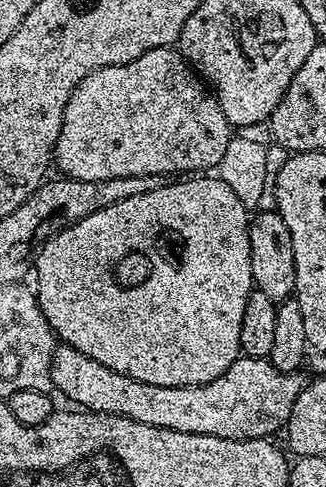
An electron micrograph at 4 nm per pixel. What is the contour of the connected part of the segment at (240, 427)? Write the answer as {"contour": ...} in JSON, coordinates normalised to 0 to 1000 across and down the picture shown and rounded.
{"contour":[[[199,706],[175,708],[172,723],[160,743],[160,776],[163,789],[175,803],[187,801],[202,815],[212,817],[212,828],[230,830],[236,836],[255,838],[273,846],[304,846],[313,850],[359,850],[377,858],[399,862],[423,862],[436,871],[460,871],[472,879],[509,879],[534,887],[583,887],[586,891],[629,891],[632,895],[669,895],[672,899],[702,899],[706,903],[755,903],[758,899],[816,899],[831,901],[834,891],[847,891],[874,881],[890,862],[890,838],[902,838],[902,821],[914,821],[914,805],[926,805],[939,782],[929,766],[893,760],[890,764],[865,764],[840,752],[819,735],[755,735],[733,733],[718,747],[706,747],[706,756],[693,764],[681,764],[681,772],[669,772],[656,780],[644,780],[632,789],[607,789],[604,793],[500,793],[497,789],[448,789],[436,780],[411,780],[399,772],[387,772],[374,764],[350,764],[350,756],[325,756],[313,743],[288,739],[276,731],[264,731],[245,719],[233,719],[221,710]]]}

